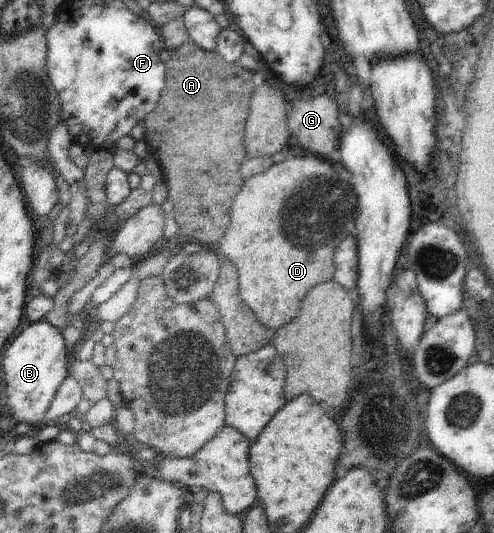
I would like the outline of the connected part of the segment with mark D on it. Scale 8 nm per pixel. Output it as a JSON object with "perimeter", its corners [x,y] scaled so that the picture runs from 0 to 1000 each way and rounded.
{"perimeter":[[[630,289],[630,293],[599,295],[563,308],[555,306],[543,321],[496,336],[494,347],[486,355],[486,362],[478,366],[468,388],[466,422],[435,465],[451,490],[466,486],[478,493],[484,555],[518,587],[518,595],[534,614],[563,621],[575,610],[583,610],[587,602],[595,602],[607,587],[611,563],[623,546],[640,535],[674,523],[676,471],[709,441],[709,433],[717,430],[721,407],[725,407],[725,370],[713,358],[709,328],[690,306],[672,306]]]}

